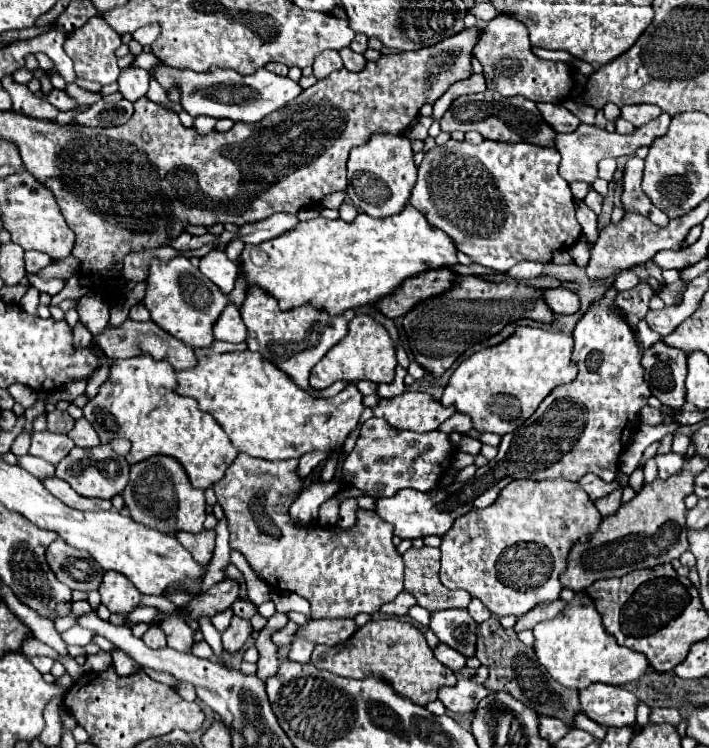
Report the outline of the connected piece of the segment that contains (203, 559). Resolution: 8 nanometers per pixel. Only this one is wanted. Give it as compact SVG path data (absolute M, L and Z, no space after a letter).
M201 531L197 535L177 533L175 537L183 543L183 547L193 555L197 563L207 565L211 561L211 555L215 549L215 531Z

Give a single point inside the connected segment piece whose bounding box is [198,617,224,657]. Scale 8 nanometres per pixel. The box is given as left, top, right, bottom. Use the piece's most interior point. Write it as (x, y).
(211, 635)

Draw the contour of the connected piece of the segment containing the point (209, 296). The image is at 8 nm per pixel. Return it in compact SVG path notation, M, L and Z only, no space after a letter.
M177 255L165 263L153 259L149 263L145 285L147 289L145 289L143 305L149 309L151 319L159 327L163 327L167 333L181 339L183 343L191 345L193 349L207 347L215 341L211 337L211 325L215 323L215 317L219 317L219 313L229 303L229 297L221 293L221 289L213 285L213 281L203 277L203 273L199 273L199 269L191 265L189 257Z

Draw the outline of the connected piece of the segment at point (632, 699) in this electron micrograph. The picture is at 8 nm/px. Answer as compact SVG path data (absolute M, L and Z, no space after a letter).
M591 685L591 689L579 691L583 711L589 719L601 727L627 727L635 723L639 699L623 687Z

